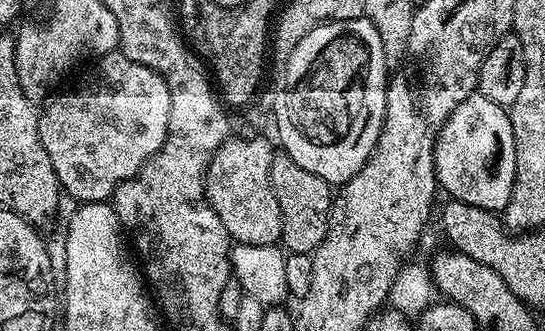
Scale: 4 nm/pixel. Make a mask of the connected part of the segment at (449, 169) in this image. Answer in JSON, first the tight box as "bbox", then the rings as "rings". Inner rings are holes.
{"bbox":[435,94,515,214],"rings":[[[473,94],[449,114],[435,140],[435,179],[452,200],[499,214],[513,194],[515,147],[508,109]]]}

